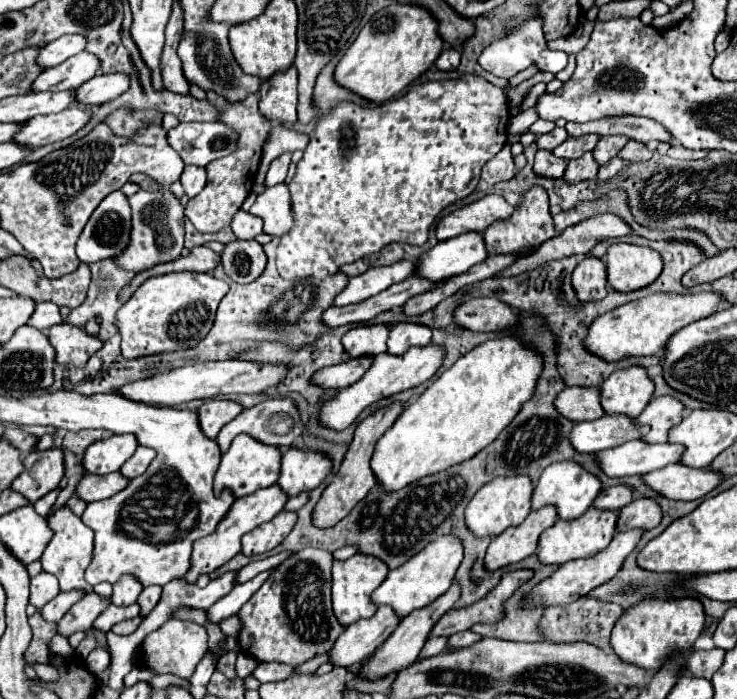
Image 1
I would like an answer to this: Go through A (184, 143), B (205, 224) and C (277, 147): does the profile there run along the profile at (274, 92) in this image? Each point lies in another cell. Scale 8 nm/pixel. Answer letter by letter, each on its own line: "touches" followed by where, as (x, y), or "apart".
A: apart
B: touches (261, 112)
C: touches (283, 124)

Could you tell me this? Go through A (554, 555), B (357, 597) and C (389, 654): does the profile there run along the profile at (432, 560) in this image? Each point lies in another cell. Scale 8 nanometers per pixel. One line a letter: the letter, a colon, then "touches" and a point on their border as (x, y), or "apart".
A: apart
B: touches (376, 588)
C: touches (429, 603)

